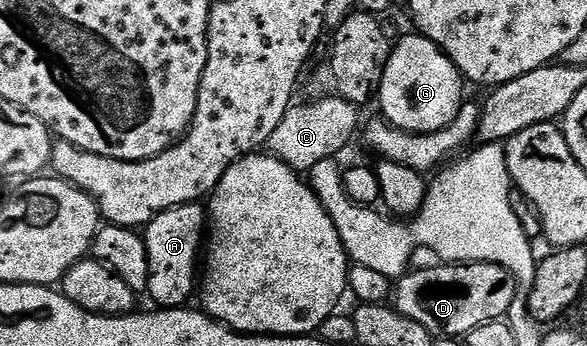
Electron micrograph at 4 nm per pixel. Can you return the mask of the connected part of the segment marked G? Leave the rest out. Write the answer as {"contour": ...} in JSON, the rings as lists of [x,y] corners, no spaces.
{"contour":[[[410,32],[391,48],[385,76],[381,76],[377,106],[383,109],[382,117],[392,126],[410,134],[441,132],[461,112],[465,95],[465,79],[449,56],[433,40],[418,32]]]}

